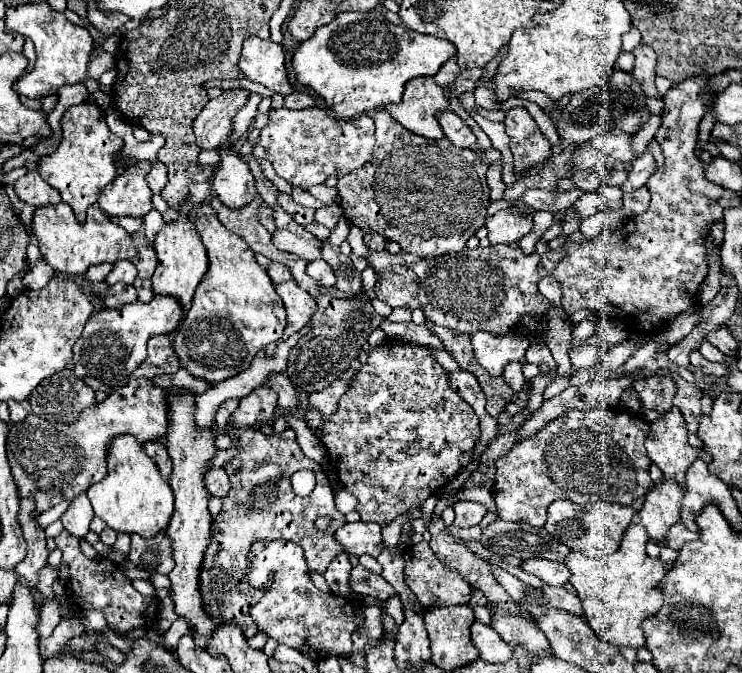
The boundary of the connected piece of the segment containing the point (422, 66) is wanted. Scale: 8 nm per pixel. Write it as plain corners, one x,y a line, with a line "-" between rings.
341,13
335,15
331,23
319,27
311,39
299,43
293,53
291,67
299,85
313,89
337,119
347,121
389,103
399,103
409,79
419,75
435,75
451,55
455,55
455,45
451,45
451,41
409,31
403,25
387,21
379,13

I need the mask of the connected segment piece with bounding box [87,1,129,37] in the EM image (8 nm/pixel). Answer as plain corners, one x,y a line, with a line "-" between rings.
89,1
89,11
87,11
87,19
105,35
111,37
123,23
129,21
127,15
123,13
105,13
105,11
97,11
95,9
95,1

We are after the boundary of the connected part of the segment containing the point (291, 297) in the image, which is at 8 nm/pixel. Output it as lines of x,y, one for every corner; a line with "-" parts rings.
297,281
279,283
275,289
287,309
287,327
283,333
283,339
287,339
309,323
311,315
315,313
315,299
307,291
303,291

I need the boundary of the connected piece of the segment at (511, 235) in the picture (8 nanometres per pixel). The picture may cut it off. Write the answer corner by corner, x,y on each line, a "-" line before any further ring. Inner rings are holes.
521,201
516,202
511,211
497,211
485,221
485,227
489,231
487,239
491,241
491,245
517,243
531,231
533,213
535,209

